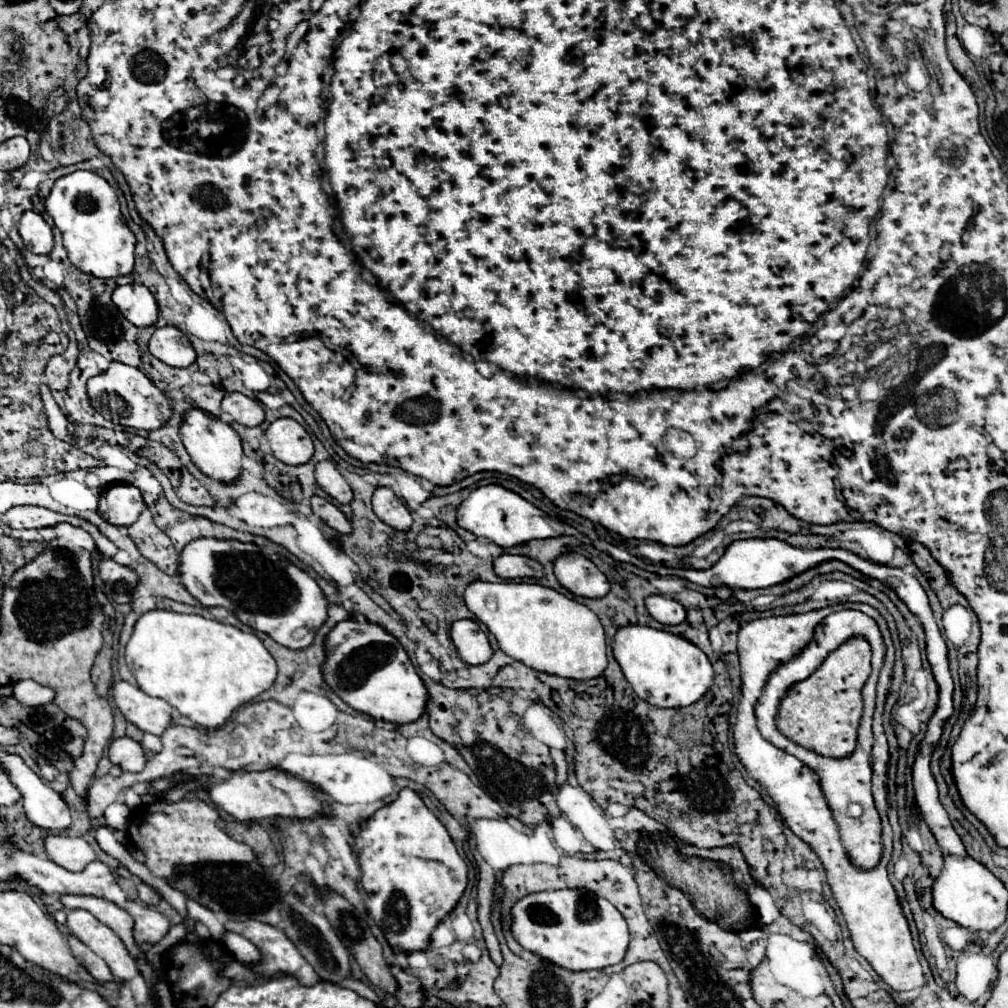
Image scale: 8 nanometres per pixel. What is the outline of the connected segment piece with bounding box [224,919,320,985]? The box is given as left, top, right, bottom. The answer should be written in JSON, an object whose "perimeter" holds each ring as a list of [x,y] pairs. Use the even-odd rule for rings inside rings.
{"perimeter":[[[252,919],[242,923],[228,921],[224,927],[226,931],[240,933],[260,949],[262,961],[256,965],[256,971],[264,977],[272,977],[274,973],[284,971],[296,977],[302,985],[316,985],[320,981],[316,971],[308,965],[308,961],[298,953],[294,943],[280,929]]]}

